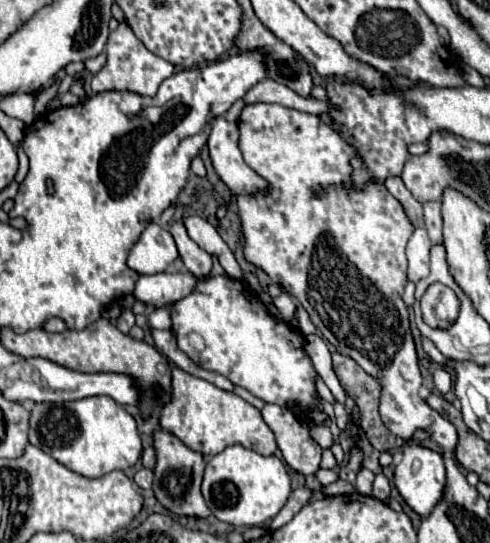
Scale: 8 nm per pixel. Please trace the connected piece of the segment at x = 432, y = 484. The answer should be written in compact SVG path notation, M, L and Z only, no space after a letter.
M409 445L403 449L403 459L401 463L395 467L395 479L393 479L397 491L401 493L401 497L405 499L405 503L421 517L425 519L435 503L439 503L439 499L443 497L443 487L445 487L445 465L443 465L443 457L431 449L419 447L419 445Z

